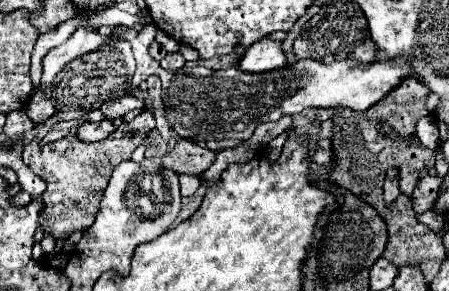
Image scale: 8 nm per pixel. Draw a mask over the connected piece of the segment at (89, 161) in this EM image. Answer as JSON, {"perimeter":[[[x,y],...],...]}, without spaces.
{"perimeter":[[[143,109],[133,121],[131,121],[131,127],[129,125],[121,125],[117,127],[107,139],[103,141],[97,141],[97,143],[83,143],[79,141],[75,135],[67,135],[63,137],[61,141],[55,141],[55,143],[47,143],[43,147],[39,147],[37,143],[29,143],[25,149],[23,149],[23,161],[29,165],[29,169],[33,169],[45,183],[47,183],[47,189],[43,191],[41,199],[43,199],[43,211],[39,215],[39,227],[49,233],[55,241],[59,239],[67,239],[71,233],[75,231],[85,231],[91,223],[93,223],[93,215],[97,213],[97,207],[99,207],[99,201],[101,201],[101,191],[105,191],[107,187],[107,181],[109,181],[109,175],[111,171],[121,163],[121,161],[129,161],[133,151],[137,149],[137,145],[141,143],[141,139],[155,127],[155,119],[153,119],[153,113],[149,109]]]}

